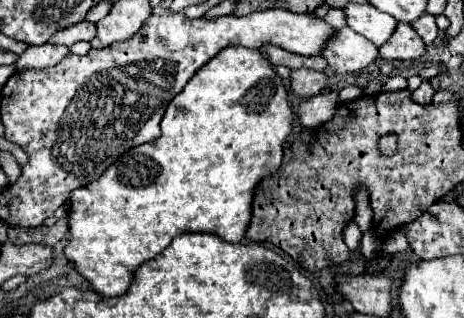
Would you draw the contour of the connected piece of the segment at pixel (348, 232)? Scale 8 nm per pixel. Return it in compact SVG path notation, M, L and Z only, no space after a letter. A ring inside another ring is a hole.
M353 220L345 226L343 230L343 237L344 242L351 251L355 251L358 248L359 242L362 238L362 232Z

